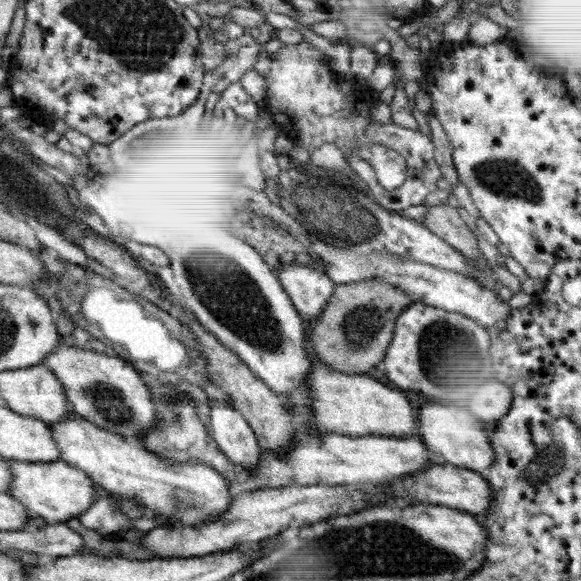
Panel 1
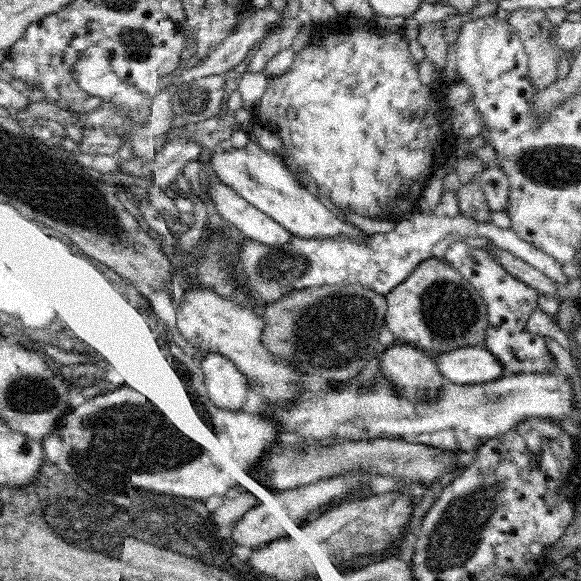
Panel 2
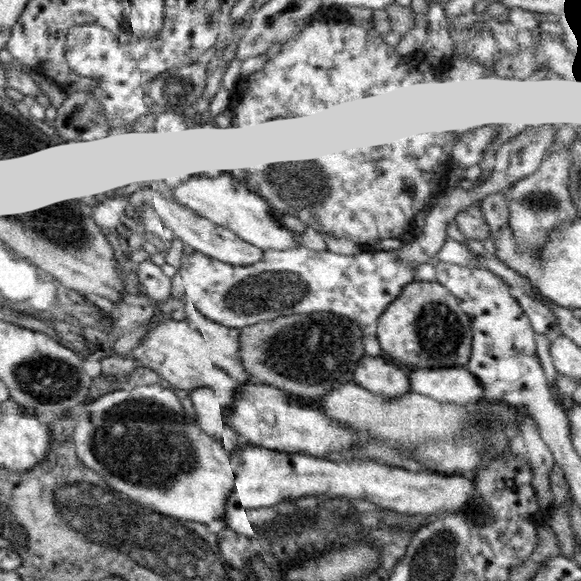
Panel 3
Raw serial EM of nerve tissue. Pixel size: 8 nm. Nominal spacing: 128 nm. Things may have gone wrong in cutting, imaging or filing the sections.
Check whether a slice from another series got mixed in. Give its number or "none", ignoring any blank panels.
none

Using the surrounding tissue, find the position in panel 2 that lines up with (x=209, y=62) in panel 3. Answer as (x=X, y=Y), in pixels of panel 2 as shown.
(x=227, y=67)

